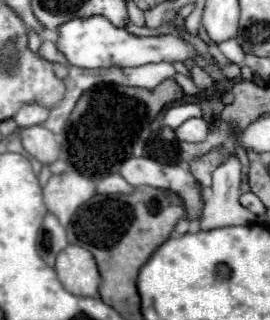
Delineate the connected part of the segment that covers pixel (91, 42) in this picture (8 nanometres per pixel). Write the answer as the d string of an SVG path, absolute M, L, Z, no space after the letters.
M88 17L88 19L72 19L58 29L56 45L66 61L74 67L82 69L100 69L100 67L138 67L146 63L160 63L160 61L184 61L192 59L202 69L208 69L208 61L200 57L186 41L176 35L162 35L162 37L138 37L128 33L124 27L112 25L106 17Z

